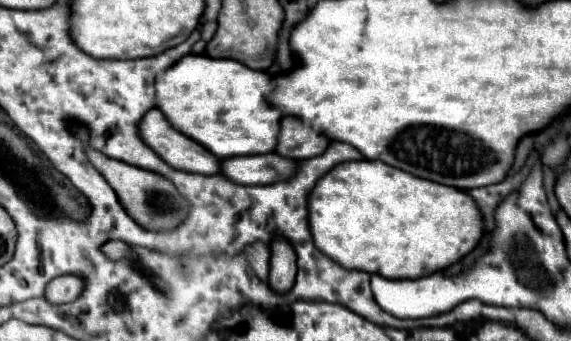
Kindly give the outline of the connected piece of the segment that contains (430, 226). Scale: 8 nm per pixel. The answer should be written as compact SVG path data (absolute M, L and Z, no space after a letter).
M352 160L326 172L308 194L308 224L314 246L346 270L380 274L390 280L420 278L458 262L474 250L482 238L482 218L474 200L450 186L416 178L384 162Z

